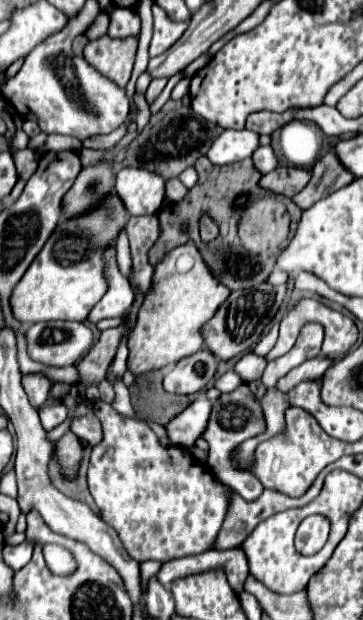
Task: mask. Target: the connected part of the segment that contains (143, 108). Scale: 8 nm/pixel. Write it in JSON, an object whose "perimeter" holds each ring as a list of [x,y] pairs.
{"perimeter":[[[134,92],[134,102],[136,102],[138,107],[138,114],[136,117],[137,131],[140,133],[143,128],[149,123],[151,112],[150,107],[144,98],[144,94],[138,94]]]}

